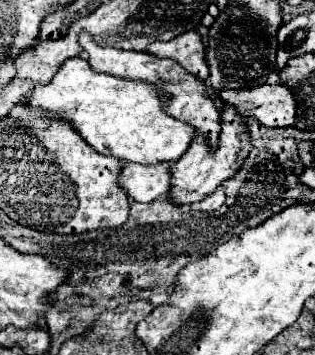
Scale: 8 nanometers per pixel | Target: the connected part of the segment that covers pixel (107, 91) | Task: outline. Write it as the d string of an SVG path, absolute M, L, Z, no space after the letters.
M82 57L64 61L50 83L32 89L26 95L26 107L38 111L42 119L70 123L98 153L140 165L178 161L194 137L192 125L166 117L156 85L94 73Z

